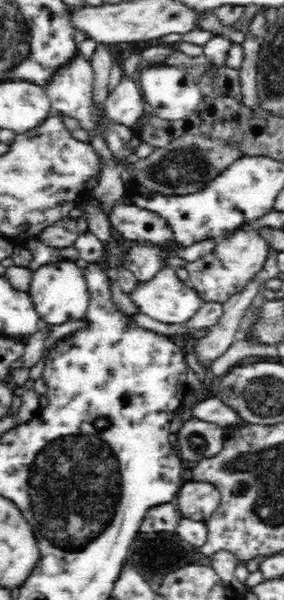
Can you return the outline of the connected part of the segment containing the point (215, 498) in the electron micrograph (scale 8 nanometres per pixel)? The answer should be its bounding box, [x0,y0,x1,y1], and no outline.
[176,479,221,521]

